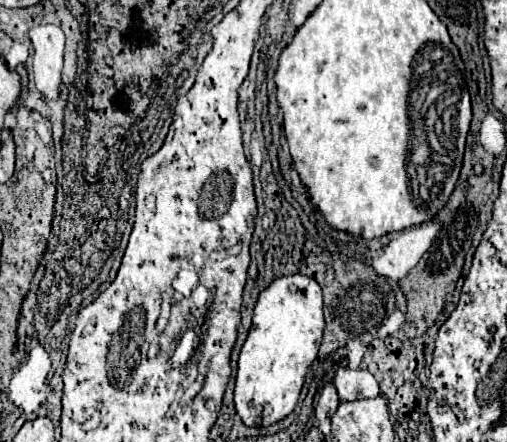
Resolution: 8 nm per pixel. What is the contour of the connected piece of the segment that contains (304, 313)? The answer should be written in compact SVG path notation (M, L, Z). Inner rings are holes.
M299 272L279 276L259 294L253 310L253 324L247 342L239 352L239 370L237 370L237 384L235 384L235 410L247 426L269 426L293 412L305 376L309 372L309 366L317 358L323 328L325 328L323 290L313 278L303 276Z

